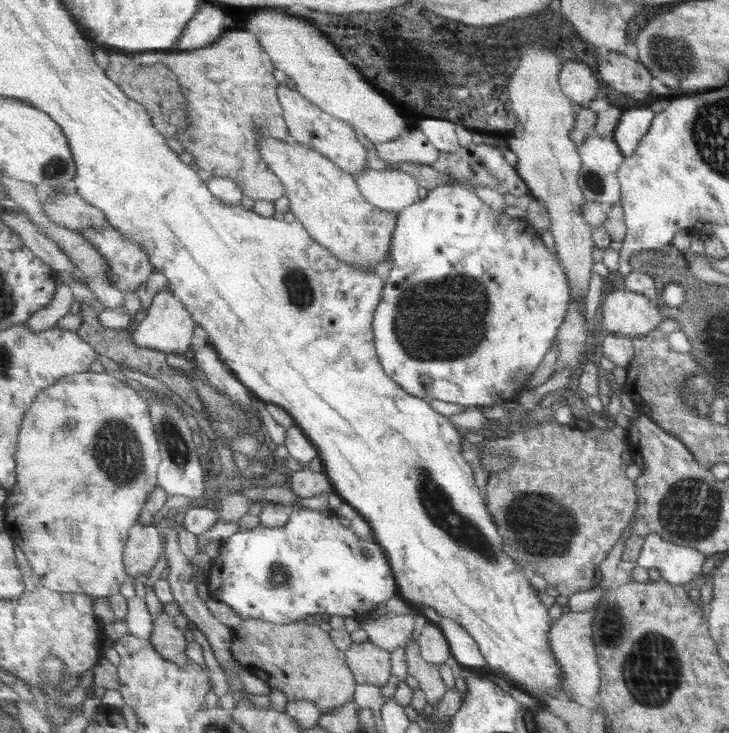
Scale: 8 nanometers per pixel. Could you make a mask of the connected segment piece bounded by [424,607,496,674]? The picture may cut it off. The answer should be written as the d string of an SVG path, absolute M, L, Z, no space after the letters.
M432 607L425 608L424 616L444 631L450 641L454 658L462 666L475 666L474 668L477 669L487 668L488 674L496 673L481 651L478 641L457 620L442 616L438 610Z

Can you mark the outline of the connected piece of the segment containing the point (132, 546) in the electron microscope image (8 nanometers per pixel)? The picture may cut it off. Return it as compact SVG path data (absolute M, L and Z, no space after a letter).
M142 522L133 526L125 550L125 563L131 576L152 573L164 554L164 538L158 526Z

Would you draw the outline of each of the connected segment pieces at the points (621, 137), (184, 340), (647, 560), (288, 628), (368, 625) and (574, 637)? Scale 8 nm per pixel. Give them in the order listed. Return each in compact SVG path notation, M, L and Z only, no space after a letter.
M632 108L620 115L613 139L625 157L634 154L640 139L648 132L654 115L650 108Z
M168 286L159 292L153 305L148 309L146 318L136 328L134 332L136 345L166 352L167 354L178 354L183 357L191 356L196 325L196 319L190 314L186 303L179 299Z
M651 534L642 543L637 562L647 569L656 568L670 584L684 585L701 574L705 559L695 548L678 546Z
M249 618L244 619L234 632L233 653L237 660L271 688L282 690L289 701L311 700L326 714L355 700L359 682L350 668L347 651L335 645L331 633L320 628L320 623L302 620L276 624Z
M388 613L378 618L368 618L360 620L360 627L367 631L369 640L375 642L378 646L384 647L386 650L398 650L400 646L406 648L411 641L410 636L416 632L416 617L412 615L396 615L391 617Z
M568 612L563 614L549 630L549 643L553 655L561 667L561 690L570 700L591 708L593 712L602 706L599 695L600 667L597 663L596 651L592 640L594 612Z

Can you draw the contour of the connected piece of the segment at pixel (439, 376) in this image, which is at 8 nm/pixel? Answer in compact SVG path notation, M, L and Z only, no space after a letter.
M456 181L445 182L428 188L420 201L399 213L393 239L392 258L395 264L389 279L385 282L386 298L381 301L374 320L378 353L390 377L410 394L417 395L428 402L438 399L475 408L505 405L508 402L517 401L530 381L530 374L536 372L536 368L544 361L544 354L548 354L554 346L553 342L564 321L564 316L569 312L571 289L568 288L568 280L556 256L548 252L548 248L544 246L544 242L540 240L538 232L530 226L529 221L526 218L514 218L505 211L494 210L469 185Z

